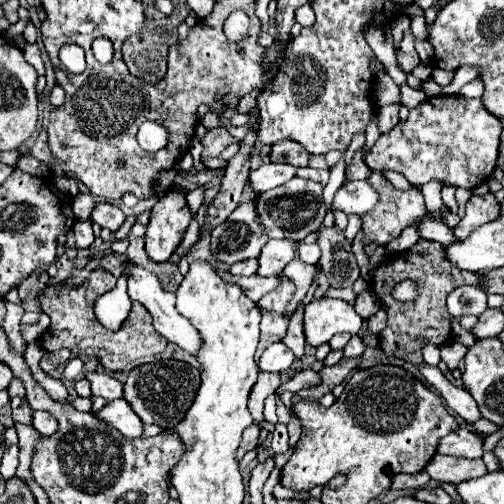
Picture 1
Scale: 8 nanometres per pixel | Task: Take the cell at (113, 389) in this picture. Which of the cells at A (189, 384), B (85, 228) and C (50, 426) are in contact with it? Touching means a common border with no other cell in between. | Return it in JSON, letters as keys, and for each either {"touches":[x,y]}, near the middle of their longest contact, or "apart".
{"A":{"touches":[123,389]},"B":"apart","C":"apart"}

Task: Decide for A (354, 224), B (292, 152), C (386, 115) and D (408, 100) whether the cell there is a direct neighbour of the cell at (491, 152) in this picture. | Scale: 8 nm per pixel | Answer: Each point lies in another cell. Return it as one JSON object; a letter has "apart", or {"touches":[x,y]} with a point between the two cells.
{"A":"apart","B":"apart","C":{"touches":[390,129]},"D":{"touches":[419,104]}}

